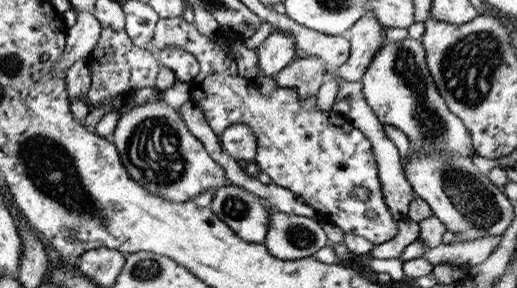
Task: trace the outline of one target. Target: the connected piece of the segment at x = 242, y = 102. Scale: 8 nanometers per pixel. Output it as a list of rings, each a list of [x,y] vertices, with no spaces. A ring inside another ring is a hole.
[[[181,16],[158,18],[146,49],[161,51],[171,45],[194,56],[198,73],[188,83],[190,100],[202,112],[205,123],[217,137],[225,128],[235,124],[252,129],[256,138],[256,153],[252,161],[273,184],[291,190],[343,233],[359,235],[372,245],[395,237],[396,221],[389,216],[384,205],[377,163],[367,139],[350,125],[345,116],[331,110],[318,111],[314,95],[301,101],[292,90],[277,86],[269,96],[261,96],[251,80],[238,75],[233,51],[229,51],[229,42],[233,40],[243,39],[231,37],[228,32],[220,32],[215,39],[209,39]],[[358,185],[367,189],[366,200],[354,197],[352,191]],[[367,211],[373,211],[375,217],[369,219]]]

